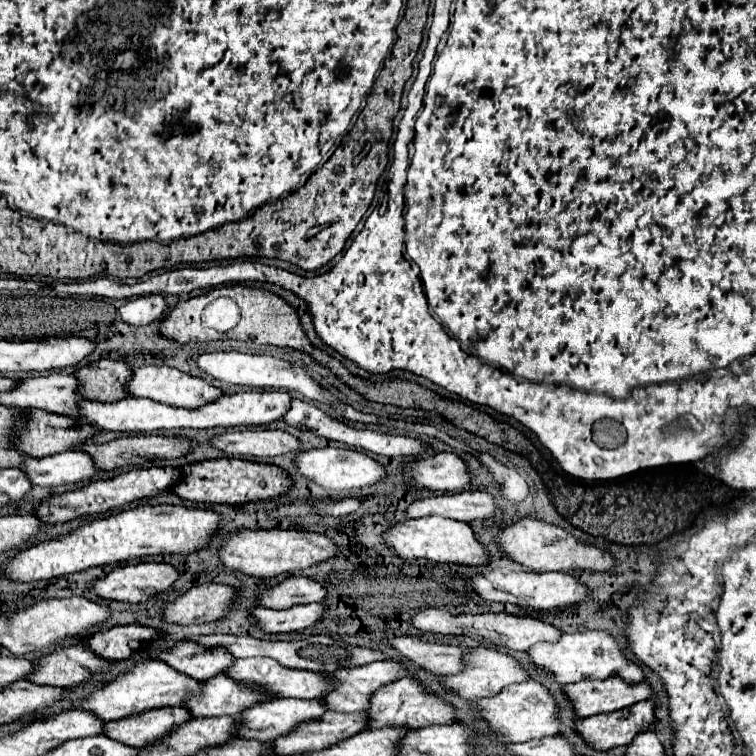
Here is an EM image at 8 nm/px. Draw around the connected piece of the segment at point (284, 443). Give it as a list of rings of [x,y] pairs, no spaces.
[[[262,429],[262,431],[236,431],[224,433],[212,439],[214,447],[230,455],[252,455],[252,457],[278,457],[286,453],[298,453],[300,441],[282,429]]]

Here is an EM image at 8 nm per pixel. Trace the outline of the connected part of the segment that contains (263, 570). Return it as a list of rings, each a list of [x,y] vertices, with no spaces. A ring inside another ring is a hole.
[[[240,529],[230,535],[230,539],[220,547],[220,559],[226,567],[232,567],[244,575],[270,579],[278,575],[292,575],[296,571],[308,569],[312,565],[330,561],[336,557],[340,547],[326,535],[314,531],[296,531],[296,529],[268,529],[268,531],[248,531]]]

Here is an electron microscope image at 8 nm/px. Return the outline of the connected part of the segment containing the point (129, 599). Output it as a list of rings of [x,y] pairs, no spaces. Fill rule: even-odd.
[[[138,563],[110,571],[104,579],[96,581],[92,591],[104,599],[116,599],[126,603],[146,603],[150,597],[170,589],[178,579],[178,571],[168,563]]]

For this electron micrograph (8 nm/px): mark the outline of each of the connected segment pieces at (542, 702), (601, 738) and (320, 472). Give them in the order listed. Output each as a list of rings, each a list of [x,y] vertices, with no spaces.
[[[538,681],[510,685],[496,697],[478,699],[478,707],[482,709],[484,719],[488,719],[492,731],[496,731],[498,737],[508,743],[542,739],[548,735],[558,735],[560,731],[560,709],[556,705],[556,699],[552,697],[550,689]]]
[[[646,699],[630,705],[622,711],[592,715],[576,723],[582,737],[598,751],[606,751],[618,745],[630,745],[642,729],[650,729],[656,723],[656,701]]]
[[[334,447],[312,449],[312,451],[302,451],[294,461],[302,475],[306,475],[308,479],[316,481],[318,485],[322,485],[326,489],[338,489],[338,491],[364,489],[364,487],[372,487],[388,477],[386,467],[380,461],[376,461],[370,455],[356,451],[356,449],[334,449]]]

